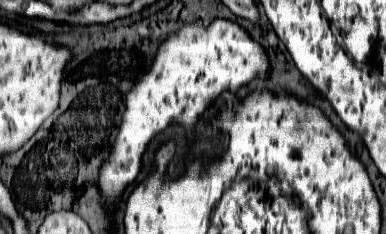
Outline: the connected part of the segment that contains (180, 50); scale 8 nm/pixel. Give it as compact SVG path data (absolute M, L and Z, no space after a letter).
M215 18L209 28L203 28L199 22L195 22L183 26L177 34L171 34L159 46L151 68L127 94L123 124L107 162L99 172L103 204L111 206L117 202L121 192L131 182L135 182L141 170L141 158L147 150L147 144L151 142L149 136L163 132L171 122L185 126L189 136L193 136L197 116L211 104L213 98L225 90L235 92L243 84L251 82L253 76L265 78L267 68L269 64L265 50L231 20Z

